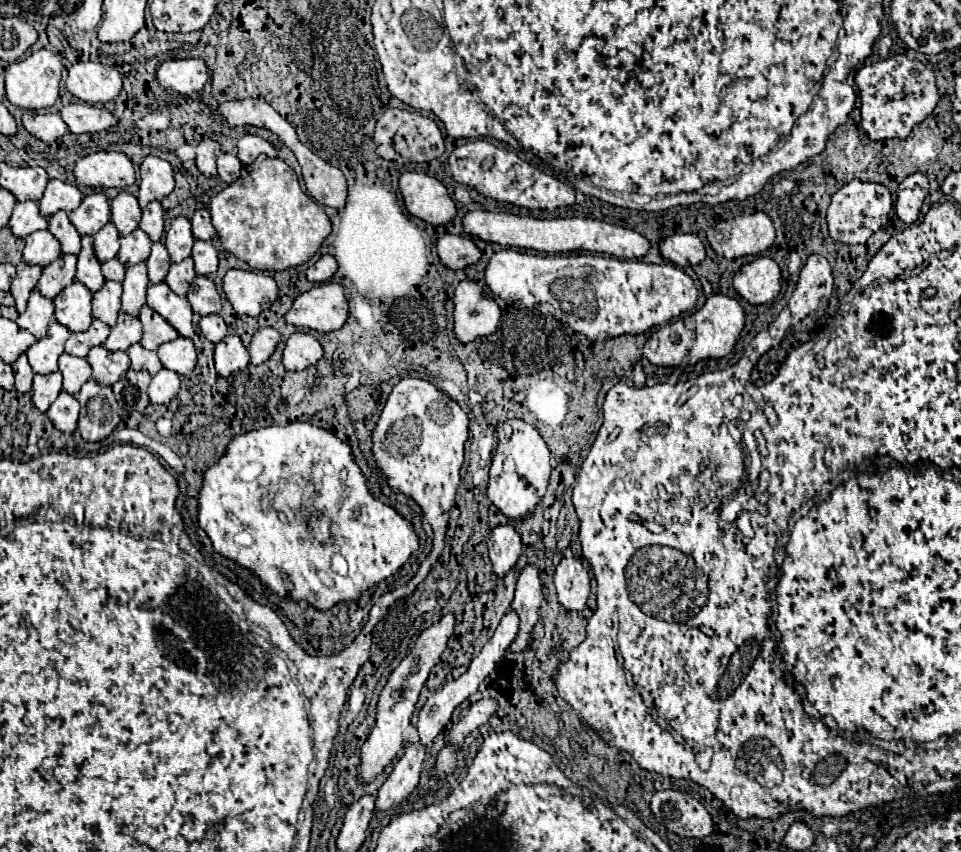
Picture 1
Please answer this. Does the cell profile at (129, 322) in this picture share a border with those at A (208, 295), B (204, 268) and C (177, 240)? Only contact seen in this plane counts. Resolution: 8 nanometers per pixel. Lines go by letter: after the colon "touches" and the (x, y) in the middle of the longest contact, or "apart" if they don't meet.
A: apart
B: apart
C: apart

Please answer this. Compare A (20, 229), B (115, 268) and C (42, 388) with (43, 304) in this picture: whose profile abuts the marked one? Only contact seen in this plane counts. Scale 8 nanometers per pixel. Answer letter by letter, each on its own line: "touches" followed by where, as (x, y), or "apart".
A: apart
B: apart
C: apart

